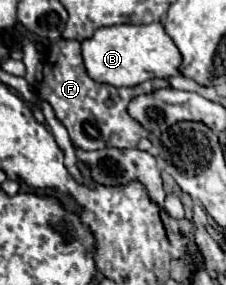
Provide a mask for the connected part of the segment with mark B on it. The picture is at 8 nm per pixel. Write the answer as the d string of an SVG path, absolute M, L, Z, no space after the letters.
M162 23L100 27L92 39L82 41L82 57L88 75L114 87L136 87L148 79L170 79L182 75L182 55Z

